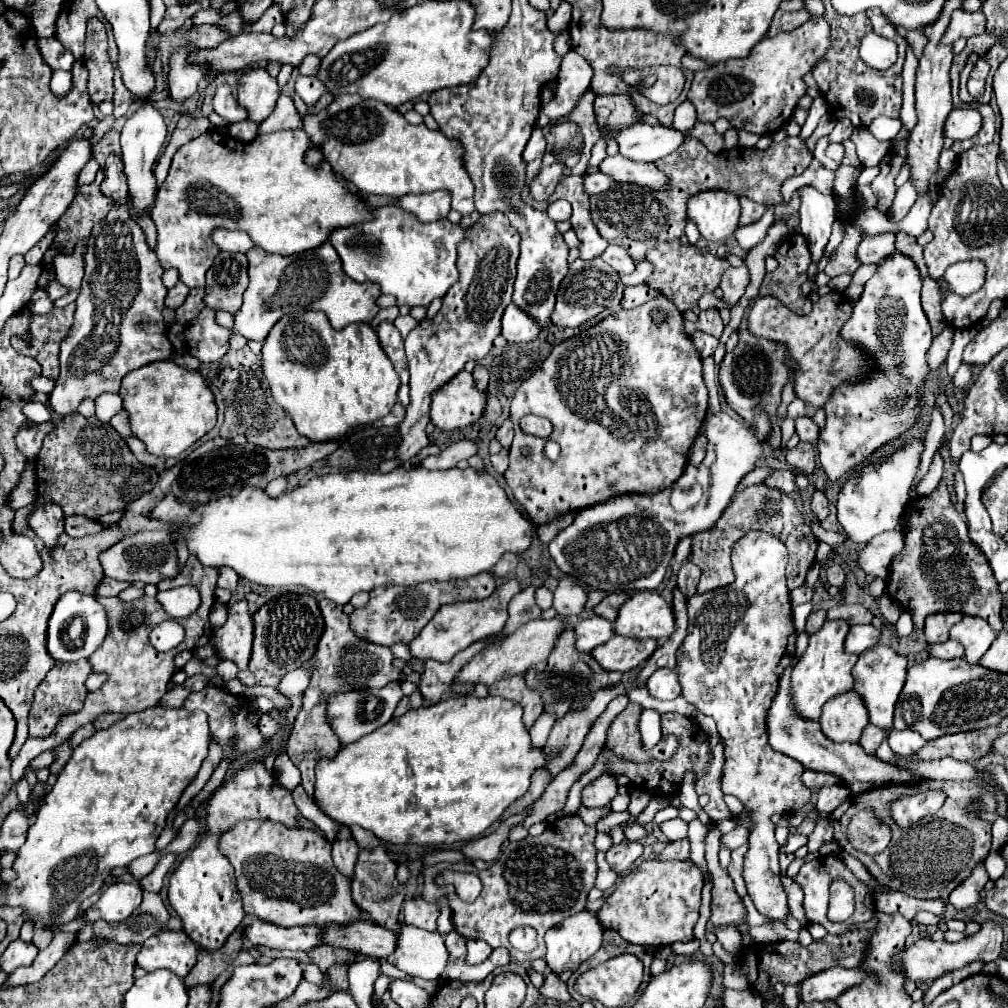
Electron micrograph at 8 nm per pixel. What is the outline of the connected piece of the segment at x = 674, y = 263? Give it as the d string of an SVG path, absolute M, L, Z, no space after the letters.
M667 241L667 243L659 243L659 247L655 247L651 251L651 255L647 255L647 259L655 265L653 275L647 279L647 285L653 289L663 291L663 295L667 295L667 299L671 299L679 311L687 311L687 309L695 309L697 301L703 293L715 291L715 287L719 287L721 275L725 273L725 269L729 269L729 261L721 259L717 255L705 253L693 245L679 245L679 241Z

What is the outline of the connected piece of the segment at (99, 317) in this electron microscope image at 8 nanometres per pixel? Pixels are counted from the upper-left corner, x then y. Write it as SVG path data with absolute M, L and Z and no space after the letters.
M109 155L107 165L105 165L105 179L100 189L105 195L113 197L119 203L119 207L115 207L111 215L103 219L103 223L97 223L93 227L91 239L87 241L87 249L83 255L85 277L83 277L81 293L77 297L75 323L69 335L61 341L61 375L57 379L55 389L49 395L51 409L59 415L75 413L77 405L85 397L95 399L105 391L117 393L123 375L151 361L169 359L169 353L171 353L171 341L167 339L167 325L161 317L161 309L165 307L165 297L167 297L167 287L161 281L163 267L155 251L149 247L149 243L145 243L145 235L141 227L127 213L127 207L125 207L125 197L129 191L127 177L117 155Z

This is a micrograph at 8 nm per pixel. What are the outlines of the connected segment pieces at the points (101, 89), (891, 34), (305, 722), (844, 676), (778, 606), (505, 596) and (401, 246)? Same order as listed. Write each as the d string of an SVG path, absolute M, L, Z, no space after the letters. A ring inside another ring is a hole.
M91 17L87 21L87 39L85 39L85 53L83 63L89 71L89 97L95 105L103 101L113 101L115 87L113 87L113 63L107 53L107 33L105 25Z
M825 5L825 21L831 27L831 47L827 49L825 57L817 63L813 77L819 85L819 91L823 95L823 99L829 103L827 113L833 119L851 119L851 123L857 127L861 121L861 109L883 109L883 115L887 117L899 117L899 109L901 109L902 101L902 69L906 57L907 41L891 27L891 23L887 23L887 19L883 19L881 11L869 9L865 11L867 15L839 15L831 5ZM870 31L893 39L898 46L898 59L896 63L886 71L877 71L871 69L867 63L863 63L863 59L859 57L859 39L867 35Z
M321 599L319 607L325 617L325 631L323 631L323 639L319 641L317 653L313 657L315 671L311 675L309 687L305 689L303 707L295 719L291 737L287 741L287 755L295 763L295 767L301 771L301 777L303 777L301 785L311 799L313 799L313 791L315 791L315 765L319 763L319 759L333 759L337 755L335 751L339 751L339 747L341 747L337 735L331 731L331 727L325 719L327 695L331 695L335 691L351 691L353 687L383 687L391 681L397 681L401 675L401 671L391 665L393 653L389 651L389 647L379 647L379 645L367 643L363 639L357 639L353 635L353 631L349 629L349 617L341 611L339 605L331 603L329 599ZM369 671L375 671L375 675L373 675L375 679L371 679Z
M845 619L825 621L825 625L809 637L809 645L791 673L791 687L793 687L793 701L795 709L805 719L819 719L821 707L839 693L853 689L853 675L851 669L857 663L857 655L845 651L845 637L849 633L849 623Z
M751 531L733 545L731 559L733 559L733 571L737 575L731 585L707 593L697 593L687 601L689 629L683 645L677 651L677 675L679 675L681 695L691 705L695 705L699 713L713 717L723 737L725 745L725 767L721 779L723 793L735 795L749 813L751 835L749 835L749 851L745 855L745 865L743 865L743 879L749 897L753 899L761 915L785 923L789 915L789 905L779 877L779 843L775 841L771 817L774 814L795 813L805 807L811 799L811 789L805 787L801 781L805 767L795 759L787 759L785 755L773 751L771 745L767 743L767 731L765 731L767 709L771 707L771 701L777 693L779 675L791 663L797 639L797 631L793 627L793 617L791 617L789 589L785 583L785 567L789 553L787 547L783 547L783 543L773 535L767 535L763 531ZM729 619L739 619L731 627L731 631L729 631Z
M507 579L501 587L497 587L487 599L483 601L467 601L467 603L453 603L453 605L445 605L441 607L435 617L427 623L427 627L423 627L423 631L419 633L419 639L411 641L411 655L413 659L435 659L435 661L449 661L453 659L455 653L459 653L461 649L469 647L475 641L481 641L493 633L499 633L507 621L507 605L509 601L521 593L521 583L519 579Z
M387 205L375 211L375 221L351 225L333 231L329 243L343 261L343 271L357 283L377 283L381 293L393 295L397 305L429 307L433 299L445 297L459 279L455 261L457 245L463 241L467 229L449 219L435 223L419 223L413 215Z

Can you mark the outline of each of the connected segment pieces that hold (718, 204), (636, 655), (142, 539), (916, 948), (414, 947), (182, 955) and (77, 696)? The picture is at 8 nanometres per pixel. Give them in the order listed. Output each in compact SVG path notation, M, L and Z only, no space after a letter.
M723 189L701 191L689 199L687 215L695 221L703 239L725 241L739 227L739 197Z
M615 635L603 647L591 651L591 655L607 671L629 673L637 669L643 661L647 661L655 649L657 649L655 639L631 639L631 637Z
M143 531L143 533L135 533L121 539L121 543L101 553L101 565L103 565L105 575L117 581L129 581L129 583L143 581L143 583L153 583L153 585L157 585L163 579L173 579L181 571L175 541L165 531Z
M981 921L979 923L979 931L957 941L957 943L949 943L945 939L939 941L931 941L931 939L919 939L917 943L913 943L911 947L903 949L901 955L895 957L895 967L903 967L905 969L905 977L913 979L913 981L925 981L925 979L939 979L945 973L951 973L955 969L963 969L965 965L973 963L973 961L997 961L1001 955L1001 945L1003 945L1003 929L997 921Z
M405 925L399 933L397 949L387 957L391 965L407 973L409 977L437 979L443 973L443 965L449 959L449 949L443 943L443 935L427 933L423 929Z
M161 931L155 939L155 945L145 945L141 949L137 965L145 971L165 967L175 975L185 977L197 961L195 943L183 931Z
M81 659L75 663L63 663L63 661L55 663L55 667L47 673L43 683L35 689L35 699L33 699L33 705L29 711L29 737L45 739L45 737L53 735L61 717L75 713L75 711L79 711L79 707L85 705L85 699L89 695L85 681L91 673L93 673L93 667L91 667L89 659Z

